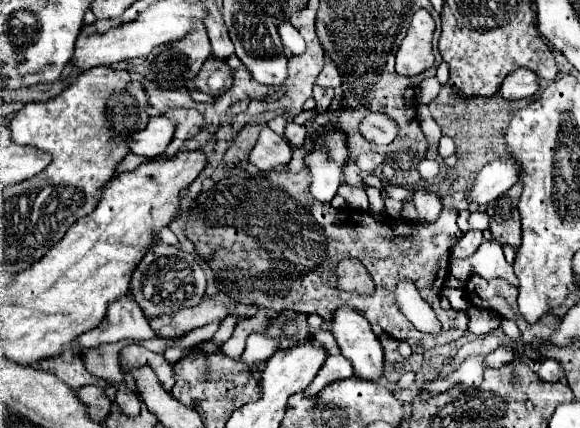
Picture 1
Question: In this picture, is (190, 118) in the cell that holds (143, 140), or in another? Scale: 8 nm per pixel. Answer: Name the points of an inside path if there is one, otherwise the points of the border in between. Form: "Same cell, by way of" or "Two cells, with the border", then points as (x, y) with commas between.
Two cells, with the border (164, 114), (166, 117), (168, 117), (168, 119), (171, 119), (176, 124), (175, 137)

